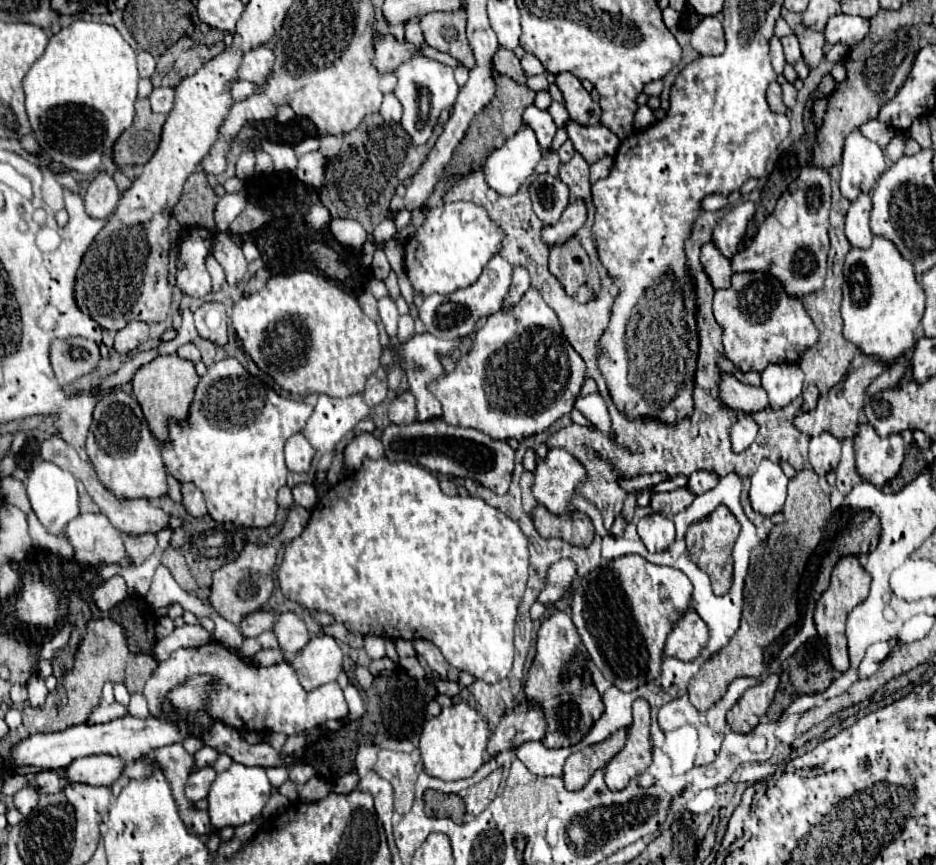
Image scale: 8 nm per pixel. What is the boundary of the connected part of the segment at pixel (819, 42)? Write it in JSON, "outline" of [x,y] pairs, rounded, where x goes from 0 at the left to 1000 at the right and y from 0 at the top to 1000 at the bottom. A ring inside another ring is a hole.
{"outline":[[[851,28],[847,32],[847,39],[854,44],[856,62],[858,62],[860,74],[864,79],[871,79],[879,69],[879,53],[881,53],[879,37],[873,37],[873,35],[869,35],[860,28]]]}

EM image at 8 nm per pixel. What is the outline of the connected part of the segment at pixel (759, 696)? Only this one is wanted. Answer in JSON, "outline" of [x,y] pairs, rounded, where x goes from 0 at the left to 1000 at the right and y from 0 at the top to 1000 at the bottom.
{"outline":[[[824,779],[817,786],[813,786],[809,793],[798,795],[794,805],[787,809],[787,814],[777,823],[779,839],[790,849],[802,846],[813,835],[822,814],[826,812],[830,793],[832,793],[832,782]]]}

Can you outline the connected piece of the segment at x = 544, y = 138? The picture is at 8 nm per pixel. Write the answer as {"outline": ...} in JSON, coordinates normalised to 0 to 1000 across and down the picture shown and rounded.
{"outline":[[[569,120],[563,123],[563,127],[559,129],[559,143],[565,146],[565,148],[572,153],[574,164],[576,164],[576,169],[578,169],[580,173],[584,173],[584,171],[589,169],[591,157],[593,157],[593,153],[595,153],[595,146],[593,146],[591,136],[589,136],[584,129],[576,127],[576,125],[569,123]]]}

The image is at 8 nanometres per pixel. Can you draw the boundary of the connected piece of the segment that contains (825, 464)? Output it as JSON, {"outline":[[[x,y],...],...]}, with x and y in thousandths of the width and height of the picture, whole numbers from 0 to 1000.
{"outline":[[[877,499],[875,504],[866,506],[864,534],[875,550],[881,550],[884,546],[892,543],[896,527],[899,527],[899,511],[894,506],[890,506],[888,502]]]}

